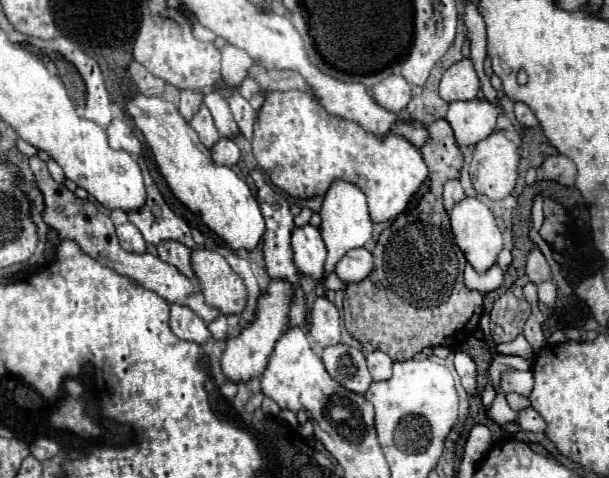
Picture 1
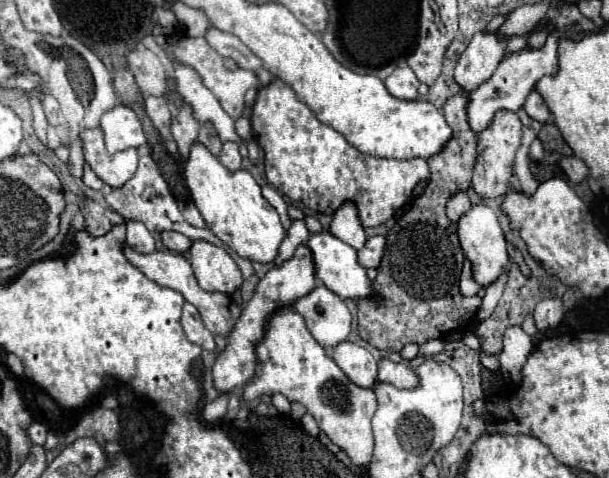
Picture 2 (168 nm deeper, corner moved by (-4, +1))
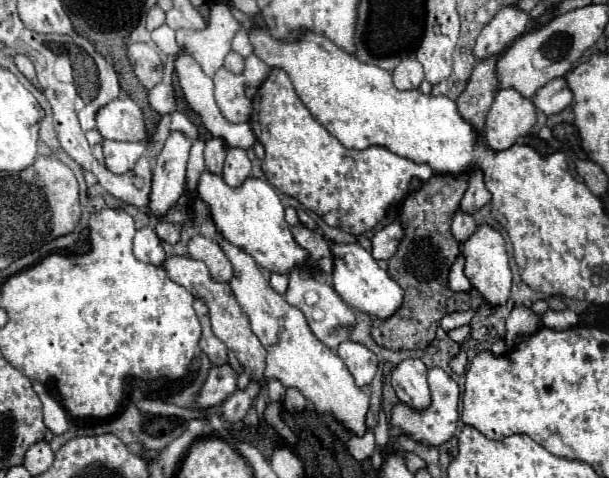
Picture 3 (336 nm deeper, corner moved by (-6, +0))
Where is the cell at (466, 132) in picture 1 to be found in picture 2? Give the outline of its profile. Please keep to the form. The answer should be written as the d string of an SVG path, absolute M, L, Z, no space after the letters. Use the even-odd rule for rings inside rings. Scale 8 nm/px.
M553 29L553 31L549 31L543 47L539 47L539 49L523 47L523 49L503 57L503 61L499 63L495 73L481 87L477 87L475 91L469 93L467 115L469 115L469 125L475 133L481 133L491 123L495 109L519 111L523 107L527 95L531 93L531 89L537 85L537 81L545 75L555 75L559 71L559 67L557 67L557 41L559 39L561 39L561 33L557 29Z

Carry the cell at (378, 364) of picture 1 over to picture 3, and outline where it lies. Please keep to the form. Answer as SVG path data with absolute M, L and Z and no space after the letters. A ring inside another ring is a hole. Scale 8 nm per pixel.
M419 358L403 360L391 374L391 386L397 398L411 408L427 408L431 404L427 386L427 366Z

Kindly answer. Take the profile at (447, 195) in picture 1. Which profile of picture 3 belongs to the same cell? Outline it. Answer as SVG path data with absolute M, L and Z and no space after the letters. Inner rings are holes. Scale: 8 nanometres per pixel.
M461 210L455 212L451 230L453 230L453 236L455 236L459 242L467 240L467 238L473 234L475 228L477 228L477 224L475 224L475 218L473 218L471 214L465 214L465 212L461 212Z

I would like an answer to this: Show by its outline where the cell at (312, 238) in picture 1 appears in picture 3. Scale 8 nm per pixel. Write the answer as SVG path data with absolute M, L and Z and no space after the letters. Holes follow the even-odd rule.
M333 244L333 288L351 306L379 320L389 318L403 300L403 290L389 274L377 266L371 254L359 244Z

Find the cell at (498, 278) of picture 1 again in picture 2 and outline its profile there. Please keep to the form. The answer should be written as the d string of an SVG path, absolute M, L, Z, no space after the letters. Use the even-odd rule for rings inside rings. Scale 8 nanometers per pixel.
M465 261L463 263L463 271L461 271L461 279L459 279L459 291L463 295L475 295L481 289L481 285L475 283L473 273L471 273L471 263Z

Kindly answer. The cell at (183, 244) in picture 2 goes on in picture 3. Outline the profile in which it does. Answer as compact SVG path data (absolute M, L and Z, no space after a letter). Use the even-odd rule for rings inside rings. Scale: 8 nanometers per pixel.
M159 222L157 228L155 228L155 232L157 232L157 236L161 240L165 240L169 244L177 244L179 238L181 238L181 230L175 224L171 224L171 222Z

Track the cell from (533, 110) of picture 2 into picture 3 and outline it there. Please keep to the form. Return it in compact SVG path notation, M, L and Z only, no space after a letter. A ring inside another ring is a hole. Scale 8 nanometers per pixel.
M555 78L555 80L547 82L545 86L541 86L541 90L535 92L533 104L545 116L557 114L571 104L571 90L567 88L563 78Z

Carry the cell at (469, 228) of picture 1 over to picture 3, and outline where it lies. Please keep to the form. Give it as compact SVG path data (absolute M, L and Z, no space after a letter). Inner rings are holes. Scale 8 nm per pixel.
M489 224L477 226L477 230L463 242L463 256L465 256L465 276L471 284L483 294L483 298L491 304L505 304L511 290L511 270L505 252L503 236Z

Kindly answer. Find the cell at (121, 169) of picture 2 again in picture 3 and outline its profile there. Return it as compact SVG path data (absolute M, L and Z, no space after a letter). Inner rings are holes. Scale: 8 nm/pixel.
M103 140L103 156L105 156L105 166L113 174L125 174L133 170L137 160L143 156L145 146L141 142L111 142Z

